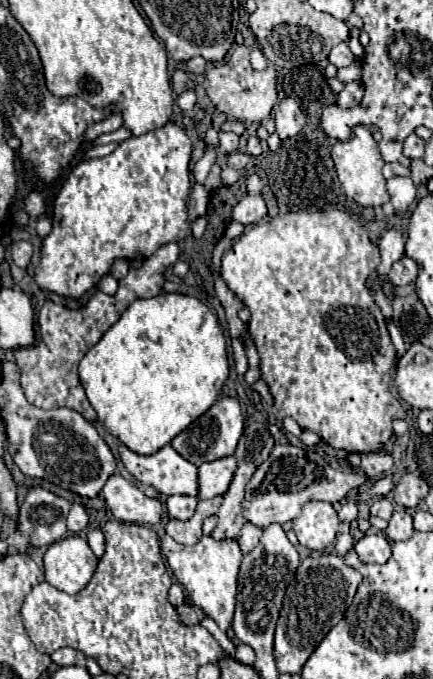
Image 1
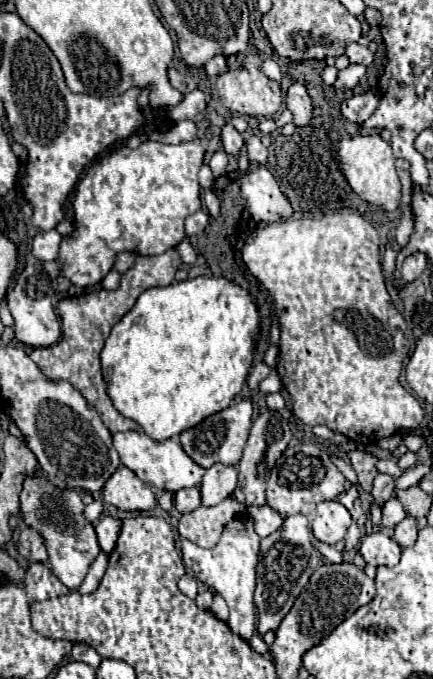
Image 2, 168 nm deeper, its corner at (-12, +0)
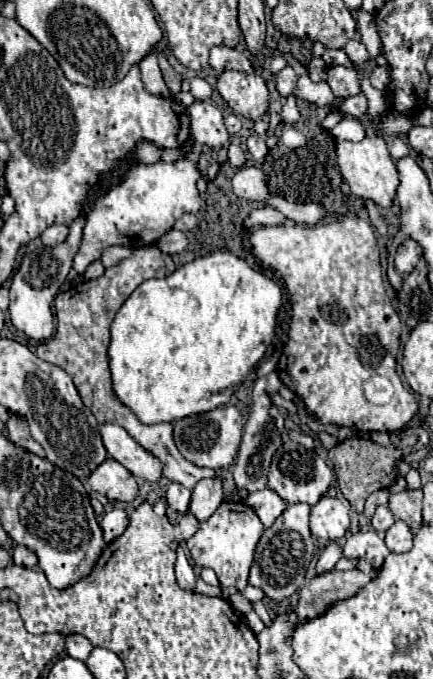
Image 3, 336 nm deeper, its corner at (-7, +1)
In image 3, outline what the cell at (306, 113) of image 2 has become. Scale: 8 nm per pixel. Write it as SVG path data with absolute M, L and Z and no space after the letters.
M285 66L283 70L279 70L275 74L275 84L277 84L277 90L281 96L289 96L293 90L295 90L295 84L297 84L297 74L291 66Z

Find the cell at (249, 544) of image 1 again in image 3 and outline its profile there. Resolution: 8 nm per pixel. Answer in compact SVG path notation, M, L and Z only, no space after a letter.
M265 488L265 490L257 490L257 492L251 492L251 496L247 498L245 502L247 506L253 506L255 514L259 516L259 520L263 522L263 526L271 526L277 516L287 508L287 502L271 488Z

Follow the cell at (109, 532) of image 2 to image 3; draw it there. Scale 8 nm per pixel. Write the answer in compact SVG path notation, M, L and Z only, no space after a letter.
M113 508L113 510L105 512L103 520L101 520L105 542L111 542L111 540L119 538L123 534L123 530L127 528L127 524L129 524L129 516L123 508Z

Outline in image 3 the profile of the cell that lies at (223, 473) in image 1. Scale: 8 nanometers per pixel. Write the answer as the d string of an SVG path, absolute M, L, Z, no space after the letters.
M207 478L195 484L191 494L189 512L199 520L211 518L211 514L217 510L217 506L223 502L223 484L221 478Z

